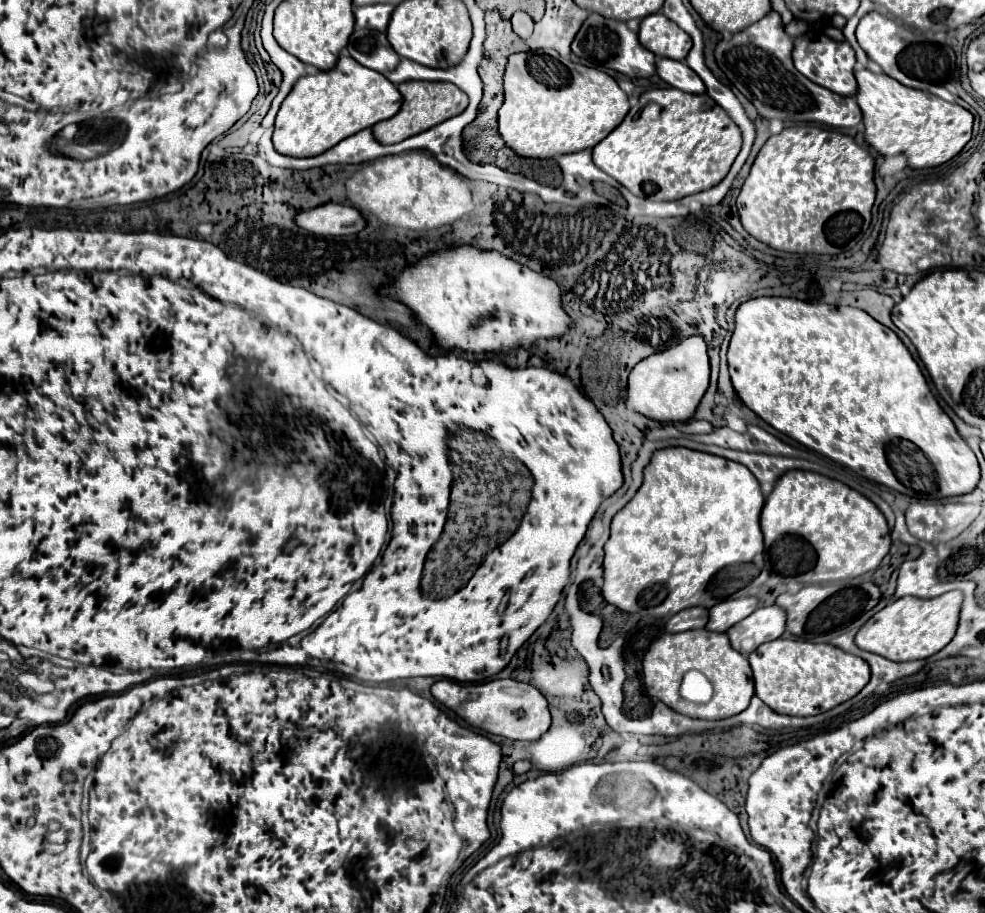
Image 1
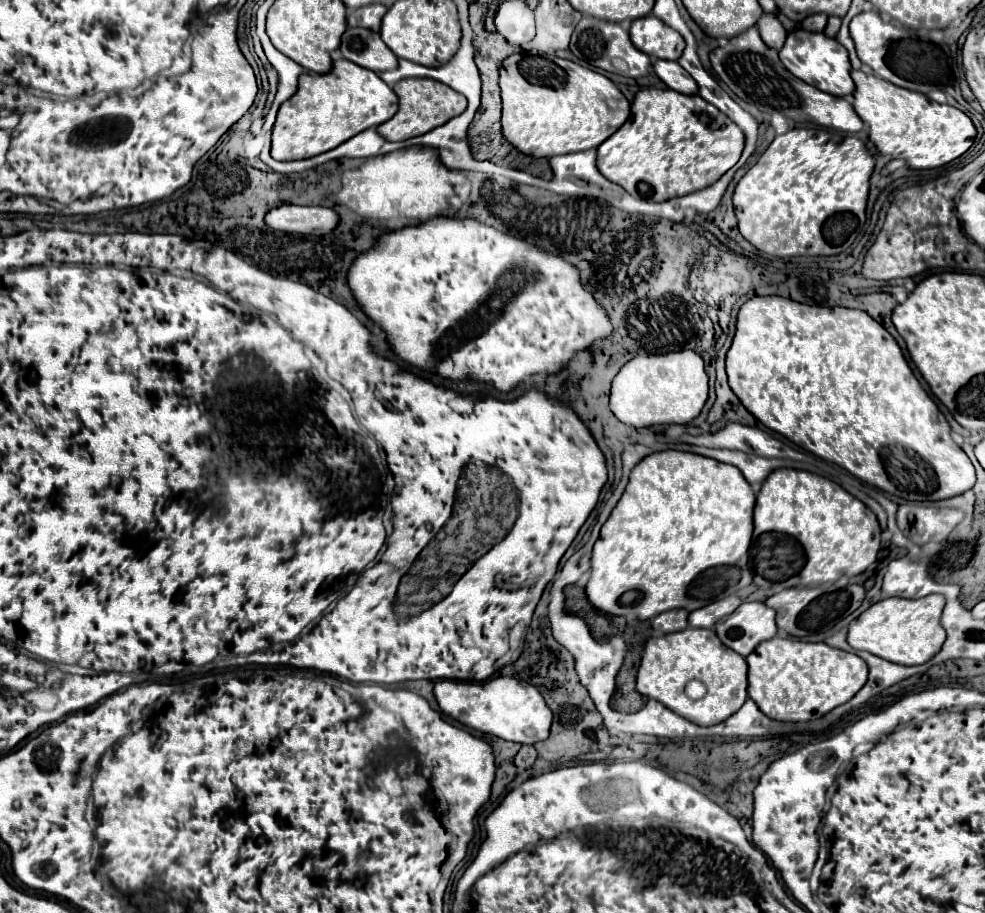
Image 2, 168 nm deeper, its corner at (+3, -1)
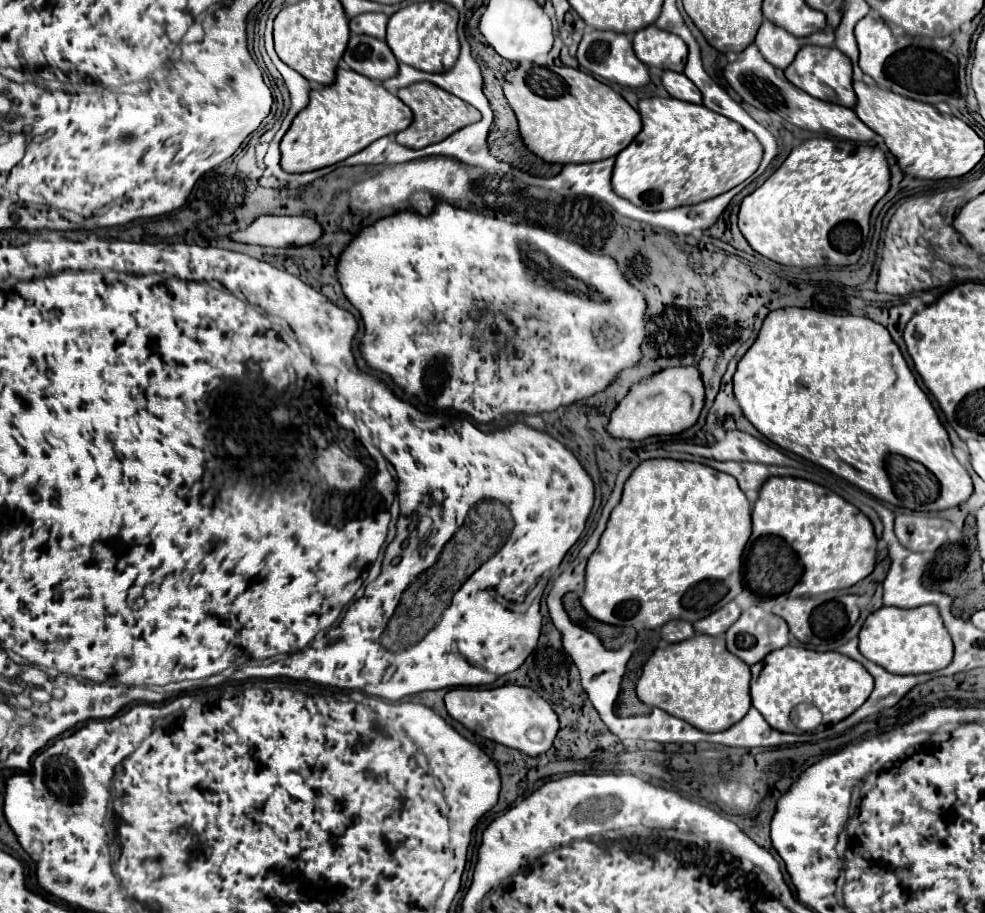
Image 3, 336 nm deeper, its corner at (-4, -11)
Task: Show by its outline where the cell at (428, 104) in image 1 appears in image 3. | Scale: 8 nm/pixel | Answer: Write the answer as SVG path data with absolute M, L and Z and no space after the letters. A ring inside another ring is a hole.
M417 82L417 84L411 84L407 88L401 88L397 96L413 112L413 124L395 136L397 142L407 146L407 148L425 148L429 144L441 142L447 136L451 136L453 132L465 128L467 124L481 120L481 114L479 114L477 108L473 108L471 104L463 102L461 98L445 92L443 88L439 88L439 86L431 84L431 82Z

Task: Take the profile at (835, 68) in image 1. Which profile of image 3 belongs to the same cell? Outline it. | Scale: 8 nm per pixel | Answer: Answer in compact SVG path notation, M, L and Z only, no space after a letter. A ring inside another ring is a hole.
M805 46L795 56L795 60L785 68L785 76L791 84L795 84L797 88L801 88L803 92L807 92L813 98L833 102L833 104L841 104L841 106L849 106L849 108L855 106L855 92L853 92L853 86L851 86L853 84L851 62L837 48Z

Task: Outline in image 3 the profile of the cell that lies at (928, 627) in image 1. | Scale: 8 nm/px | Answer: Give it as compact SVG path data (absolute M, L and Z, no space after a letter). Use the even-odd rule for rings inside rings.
M881 606L867 616L859 632L859 652L891 674L927 674L951 664L953 642L937 606L917 606L911 610Z

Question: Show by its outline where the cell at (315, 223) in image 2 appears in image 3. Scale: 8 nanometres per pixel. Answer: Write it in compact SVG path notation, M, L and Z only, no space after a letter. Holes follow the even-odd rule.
M259 216L247 228L229 234L229 238L243 244L289 248L313 244L321 234L323 228L307 216Z

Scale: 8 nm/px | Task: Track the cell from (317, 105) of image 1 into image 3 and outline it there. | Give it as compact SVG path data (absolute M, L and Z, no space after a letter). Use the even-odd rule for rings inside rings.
M337 70L335 84L323 86L319 90L311 90L309 104L297 114L291 128L283 136L281 166L285 172L311 172L311 170L319 170L319 168L343 162L345 158L367 148L371 142L405 130L411 122L413 122L413 112L395 94L387 92L381 82L375 82L353 70Z

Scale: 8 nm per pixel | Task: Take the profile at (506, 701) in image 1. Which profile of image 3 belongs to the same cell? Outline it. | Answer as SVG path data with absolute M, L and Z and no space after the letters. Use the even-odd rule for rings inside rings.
M499 686L499 688L453 688L445 696L447 712L465 728L477 732L483 738L495 740L503 746L523 750L529 756L545 754L557 736L559 720L547 700L543 700L537 692L523 686ZM531 728L543 730L543 740L535 742L527 736Z

